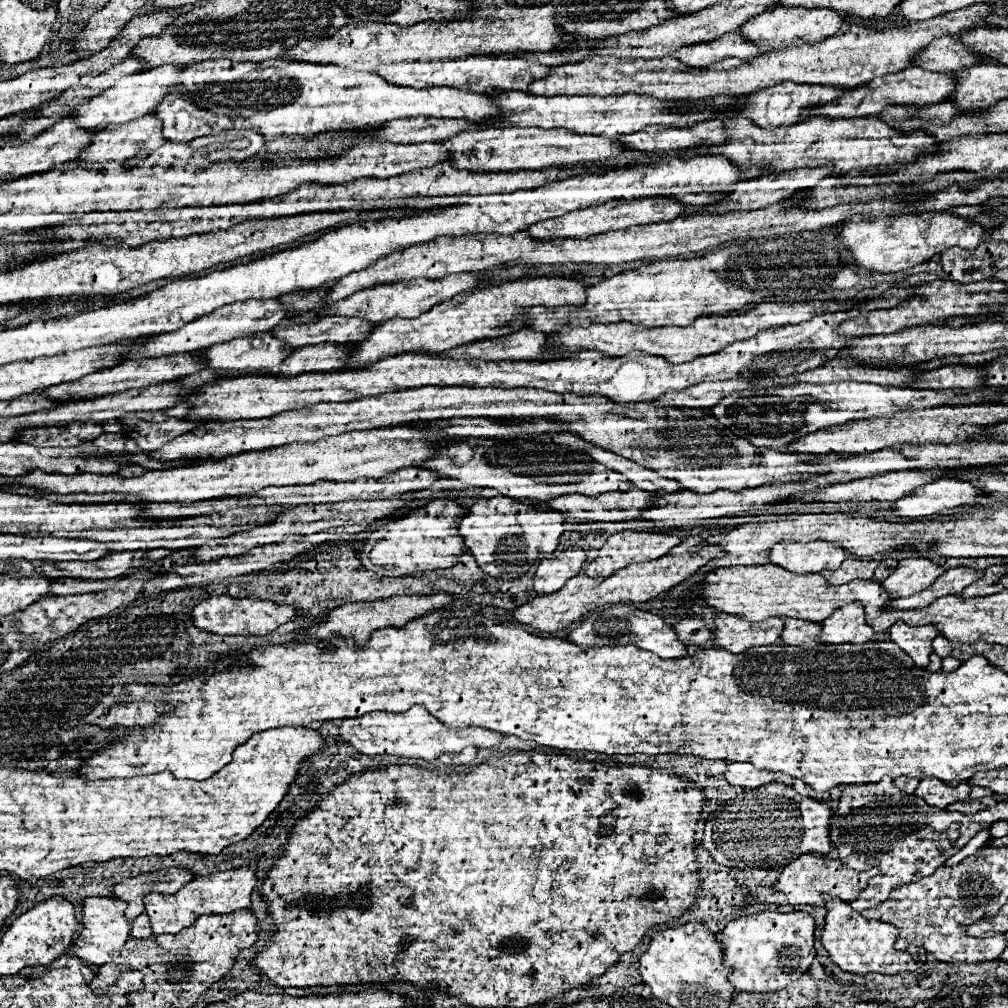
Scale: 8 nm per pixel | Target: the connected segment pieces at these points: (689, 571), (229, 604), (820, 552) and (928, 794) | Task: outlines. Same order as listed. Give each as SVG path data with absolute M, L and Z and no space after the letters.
M693 541L693 551L685 551L681 555L665 555L655 561L645 561L645 563L633 563L615 575L607 577L605 581L597 583L589 579L587 575L577 575L565 583L559 591L551 595L537 595L525 605L517 607L513 611L513 619L517 623L529 625L541 633L555 633L565 627L569 627L575 621L581 621L585 613L595 611L597 607L605 605L615 605L615 603L643 603L655 599L659 593L667 591L669 587L681 583L685 577L693 575L699 567L703 567L707 561L715 557L723 557L725 551L719 545L699 545L699 541Z
M213 595L213 597L201 601L199 605L193 607L191 619L193 619L193 625L197 629L217 633L217 635L269 635L279 625L293 619L295 613L297 611L293 607L275 605L271 601L233 599L233 597L227 597L227 595Z
M827 541L811 543L777 543L771 547L769 561L787 571L805 575L819 573L823 569L837 569L845 559L845 551Z
M925 777L917 785L915 795L925 799L933 807L945 809L949 803L969 799L969 791L971 791L971 785L967 785L967 783L961 783L959 787L949 787L949 785L945 785L943 781L939 781L935 777Z

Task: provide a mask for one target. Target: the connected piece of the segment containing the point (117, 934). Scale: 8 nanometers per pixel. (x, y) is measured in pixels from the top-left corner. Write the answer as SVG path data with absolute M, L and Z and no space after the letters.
M103 897L85 899L83 901L83 919L81 919L83 929L71 947L71 955L79 957L83 963L91 967L99 967L103 963L113 961L119 955L125 941L129 939L129 931L131 931L131 923L123 915L125 909L127 909L127 903L119 899L103 899Z

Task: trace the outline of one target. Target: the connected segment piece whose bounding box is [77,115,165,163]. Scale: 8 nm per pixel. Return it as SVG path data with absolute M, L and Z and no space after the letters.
M155 115L123 123L121 127L107 127L97 131L91 143L79 153L81 161L117 161L131 159L137 151L153 153L165 143L161 135L161 121Z

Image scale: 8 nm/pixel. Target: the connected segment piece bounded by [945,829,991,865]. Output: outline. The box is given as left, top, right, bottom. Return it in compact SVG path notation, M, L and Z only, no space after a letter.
M989 829L979 831L979 833L977 833L977 835L975 835L975 837L973 837L973 839L971 839L971 841L969 841L961 851L959 851L959 853L955 853L955 855L953 855L945 865L957 865L957 863L961 863L965 857L973 855L979 847L983 847L983 845L985 845L985 841L987 841L989 837L991 837L991 835L989 835Z

